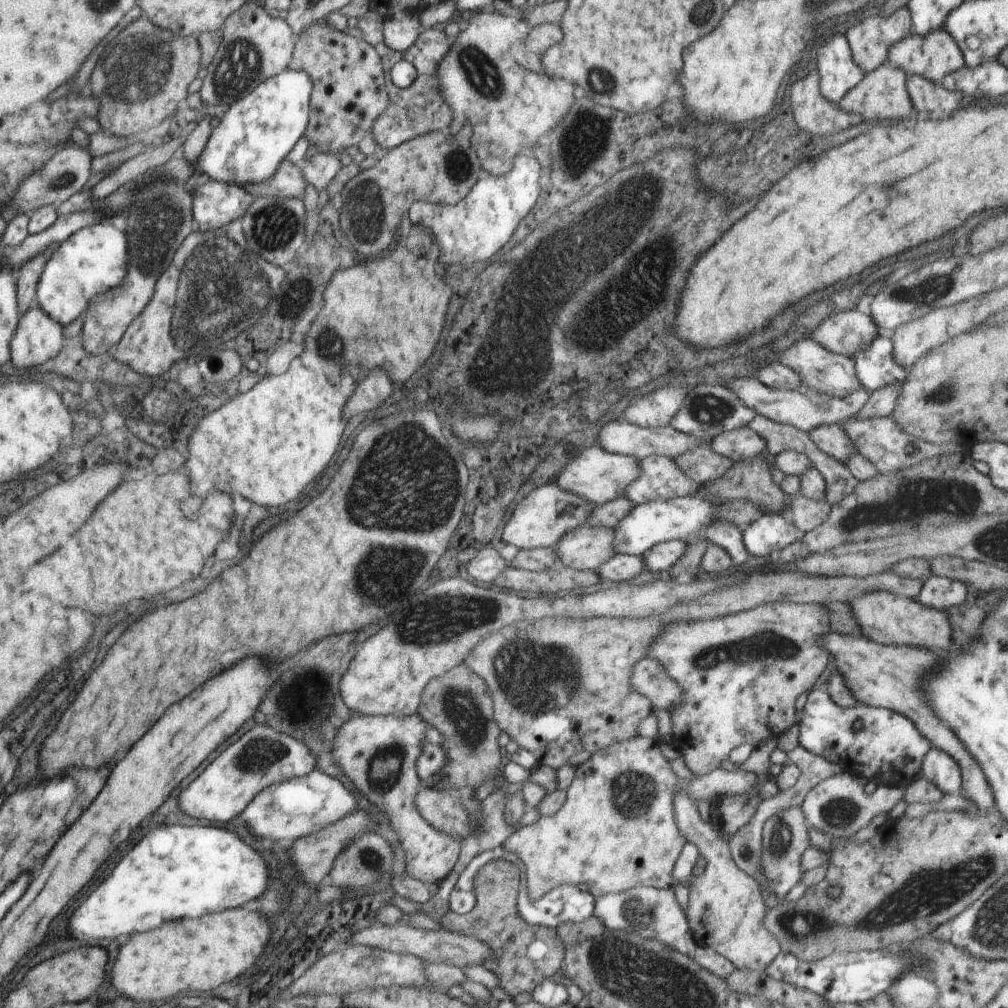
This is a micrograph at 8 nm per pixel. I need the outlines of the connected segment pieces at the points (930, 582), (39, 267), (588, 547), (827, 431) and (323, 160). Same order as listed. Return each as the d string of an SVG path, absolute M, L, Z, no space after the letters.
M934 575L923 584L917 601L925 607L946 612L950 607L970 600L969 596L968 586L963 582Z
M45 251L42 255L38 255L36 258L28 261L16 272L17 305L21 316L35 305L37 284L44 270L49 252Z
M589 523L567 532L556 544L558 564L579 571L597 571L615 554L615 530L594 527Z
M840 424L822 425L808 434L822 452L829 454L841 463L846 463L850 457L858 454L855 444Z
M321 151L312 156L311 160L303 160L299 165L306 182L318 192L328 188L341 169L340 160L336 155L327 155Z

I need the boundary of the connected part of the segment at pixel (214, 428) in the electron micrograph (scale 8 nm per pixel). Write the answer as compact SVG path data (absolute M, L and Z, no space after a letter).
M300 356L294 357L294 362L282 376L264 377L250 391L239 394L234 400L227 399L218 410L196 420L196 430L188 445L188 460L184 464L188 480L192 482L192 494L205 500L214 490L229 495L238 492L250 502L272 508L298 498L304 488L322 474L342 440L347 424L343 408L359 387L359 381L344 375L338 383L331 382L325 372L309 368L300 360Z

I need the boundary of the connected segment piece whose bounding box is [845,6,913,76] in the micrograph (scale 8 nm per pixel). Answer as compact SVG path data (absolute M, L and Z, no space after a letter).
M899 8L889 17L868 16L846 33L854 62L865 76L887 62L889 48L912 34L909 8Z

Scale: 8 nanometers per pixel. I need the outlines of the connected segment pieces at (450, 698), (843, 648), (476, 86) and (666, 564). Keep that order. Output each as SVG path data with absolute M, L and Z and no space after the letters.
M465 664L455 666L442 676L433 678L423 688L416 713L445 736L442 748L447 754L447 766L435 786L456 789L472 786L477 789L491 780L504 782L502 778L496 778L496 769L501 761L501 730L493 719L492 707L487 682Z
M830 633L819 643L834 656L838 671L844 675L847 688L852 691L858 703L871 707L884 707L907 716L922 736L931 742L932 747L948 753L958 763L961 768L964 796L970 797L970 800L978 806L980 813L994 809L993 792L982 767L979 767L979 762L973 758L970 751L967 751L966 745L959 740L958 735L942 720L938 720L938 716L934 716L926 700L922 700L920 676L926 676L926 672L930 672L930 668L938 664L940 656L928 650L918 650L916 647L906 645L883 645L867 639L862 634Z
M497 11L492 14L476 12L469 14L467 18L465 31L460 32L456 41L452 40L453 45L437 68L439 90L452 113L449 129L457 133L464 120L474 124L473 148L478 160L481 160L481 167L498 177L506 175L515 165L514 156L526 152L526 148L534 148L534 144L538 144L538 138L552 128L550 124L554 124L554 120L558 120L558 116L562 116L562 112L570 108L570 100L574 100L570 92L574 92L574 88L570 88L570 84L554 84L546 72L534 74L514 61L512 43L523 39L529 31L526 18L514 14L502 15Z
M672 539L657 545L654 545L643 558L645 560L645 568L659 572L664 577L667 572L674 568L680 558L684 558L687 552L688 543L683 540Z

